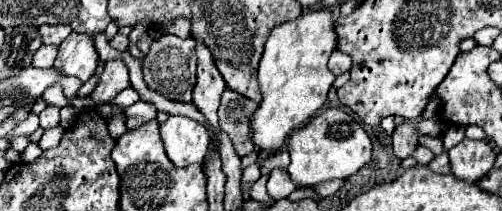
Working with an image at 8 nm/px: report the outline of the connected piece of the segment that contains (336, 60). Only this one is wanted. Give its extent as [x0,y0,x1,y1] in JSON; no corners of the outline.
[328,49,352,75]

